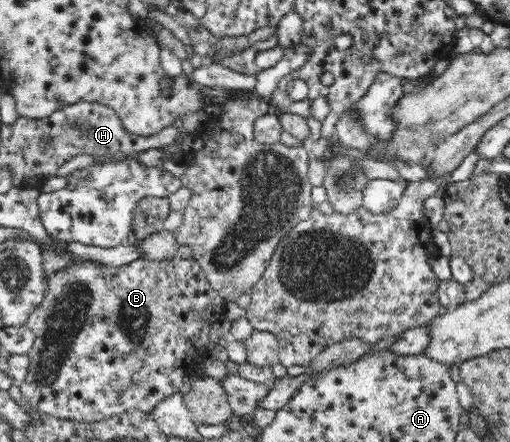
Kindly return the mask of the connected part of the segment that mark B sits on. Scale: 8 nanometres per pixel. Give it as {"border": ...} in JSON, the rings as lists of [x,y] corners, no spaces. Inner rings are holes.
{"border":[[[178,256],[164,261],[136,259],[126,265],[116,267],[105,266],[98,262],[78,261],[66,269],[52,273],[47,279],[47,286],[48,291],[45,298],[28,316],[26,322],[26,325],[34,332],[36,339],[32,349],[27,353],[29,370],[24,381],[19,384],[20,392],[22,392],[24,400],[40,407],[42,412],[49,412],[50,415],[56,415],[60,419],[74,419],[88,423],[124,413],[128,407],[135,407],[140,411],[152,411],[168,395],[181,393],[181,388],[184,387],[182,383],[184,375],[186,375],[186,371],[190,371],[188,365],[194,365],[197,359],[206,353],[210,327],[213,323],[218,322],[216,312],[225,311],[225,299],[210,285],[198,262],[195,259],[182,259]]]}

